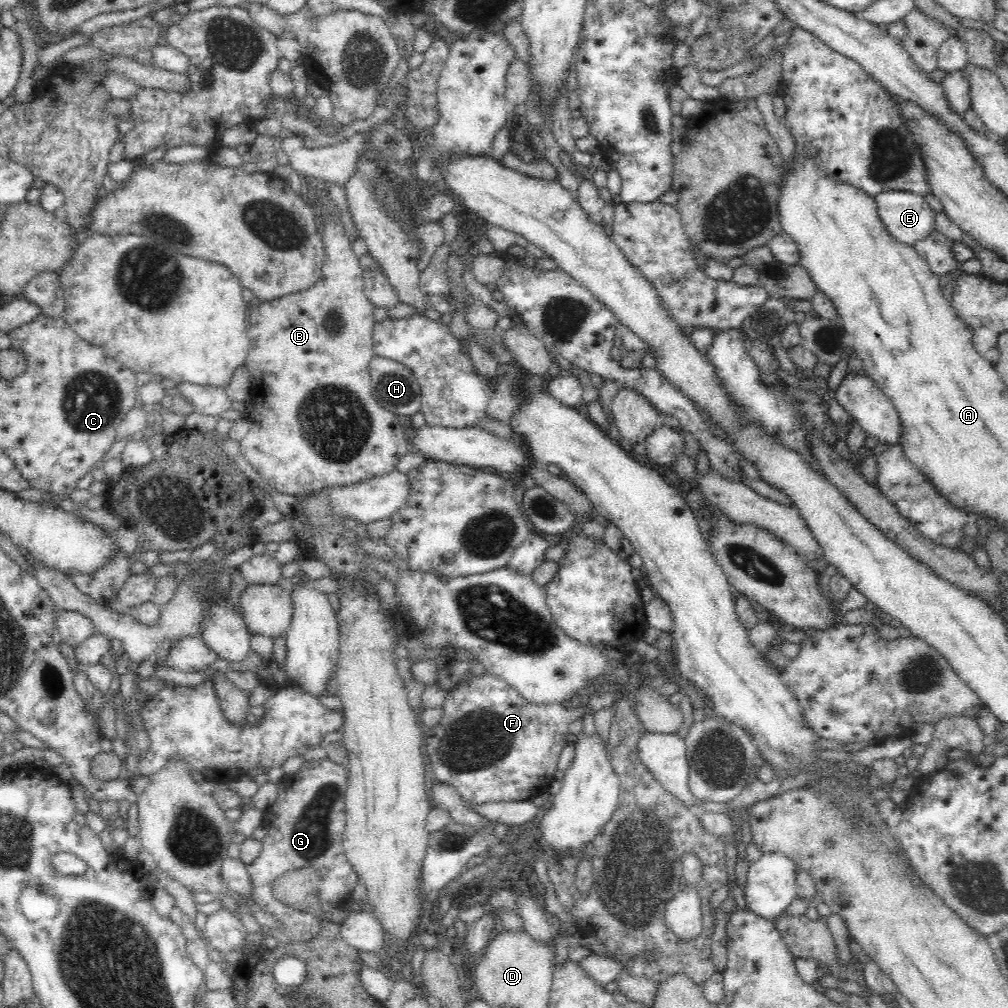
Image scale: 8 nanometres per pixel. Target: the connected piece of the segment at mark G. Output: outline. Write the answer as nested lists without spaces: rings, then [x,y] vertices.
[[[329,758],[306,761],[296,774],[287,774],[285,778],[278,782],[278,799],[264,810],[264,819],[262,827],[266,829],[266,838],[262,840],[263,848],[260,857],[247,865],[252,884],[253,899],[262,907],[266,908],[268,913],[274,913],[278,923],[284,927],[281,933],[282,939],[289,940],[301,939],[307,941],[314,937],[320,930],[320,923],[313,919],[301,916],[298,912],[289,906],[286,906],[280,899],[274,896],[272,886],[273,882],[284,875],[285,872],[296,870],[298,868],[313,866],[321,876],[322,882],[318,884],[319,901],[325,919],[331,920],[331,915],[335,909],[344,905],[350,900],[350,896],[360,882],[358,873],[346,859],[345,849],[343,848],[343,836],[346,828],[345,814],[345,793],[347,788],[348,772],[346,768],[335,764]]]

